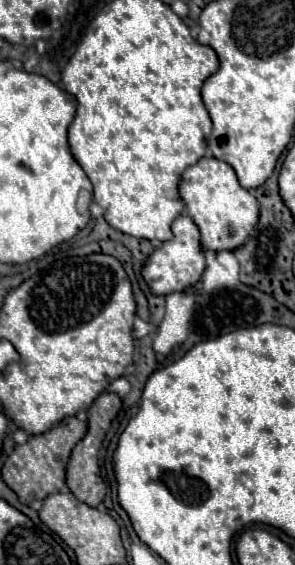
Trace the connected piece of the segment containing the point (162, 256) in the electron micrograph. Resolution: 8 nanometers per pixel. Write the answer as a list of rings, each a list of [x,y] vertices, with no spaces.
[[[181,214],[173,226],[173,240],[163,242],[151,256],[149,262],[143,268],[143,278],[147,280],[149,288],[153,290],[153,294],[163,296],[163,294],[171,294],[171,292],[181,292],[185,288],[191,288],[199,282],[203,270],[205,270],[205,254],[201,248],[201,240],[199,240],[199,228],[195,228],[195,222],[191,220],[189,214]]]

